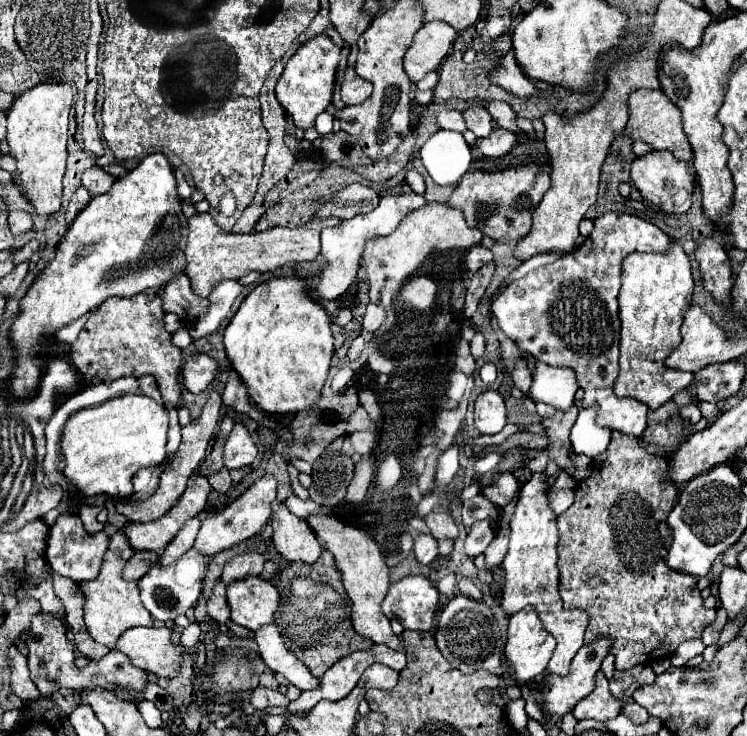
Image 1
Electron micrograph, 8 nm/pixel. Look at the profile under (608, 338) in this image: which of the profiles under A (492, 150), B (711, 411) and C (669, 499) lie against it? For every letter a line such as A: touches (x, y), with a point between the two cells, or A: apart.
A: apart
B: apart
C: touches (625, 433)

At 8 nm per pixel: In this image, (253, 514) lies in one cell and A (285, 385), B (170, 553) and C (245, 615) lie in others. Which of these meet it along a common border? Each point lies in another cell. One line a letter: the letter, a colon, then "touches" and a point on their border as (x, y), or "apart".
A: apart
B: touches (196, 534)
C: apart

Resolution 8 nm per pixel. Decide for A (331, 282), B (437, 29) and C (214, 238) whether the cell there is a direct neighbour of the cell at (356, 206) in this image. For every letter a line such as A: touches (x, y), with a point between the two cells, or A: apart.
A: touches (364, 213)
B: apart
C: touches (328, 217)

